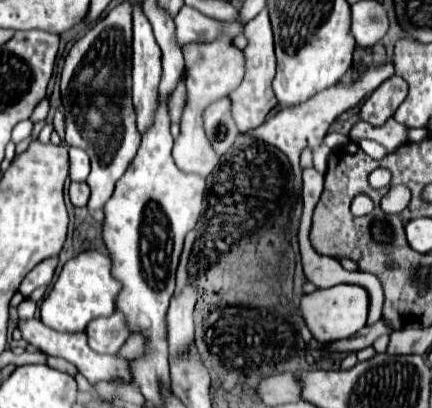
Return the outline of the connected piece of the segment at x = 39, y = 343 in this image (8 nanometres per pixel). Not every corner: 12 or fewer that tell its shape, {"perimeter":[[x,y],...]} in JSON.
{"perimeter":[[19,321],[25,341],[73,363],[85,379],[135,383],[131,361],[99,355],[87,333],[59,333]]}

